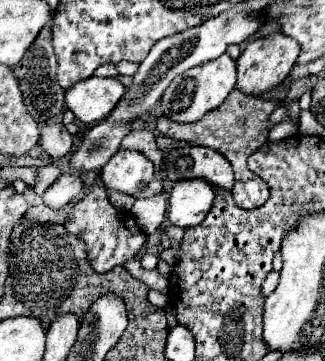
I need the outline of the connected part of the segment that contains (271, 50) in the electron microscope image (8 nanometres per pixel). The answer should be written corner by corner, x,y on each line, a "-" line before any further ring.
274,32
270,36
252,40
238,58
236,88
240,88
244,94
260,94
264,90
278,86
280,82
284,82
284,78
296,64
298,54
300,54
300,44
296,44
296,40
292,40
290,36
284,36
282,32

